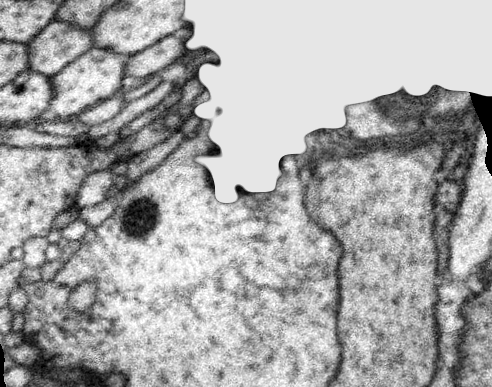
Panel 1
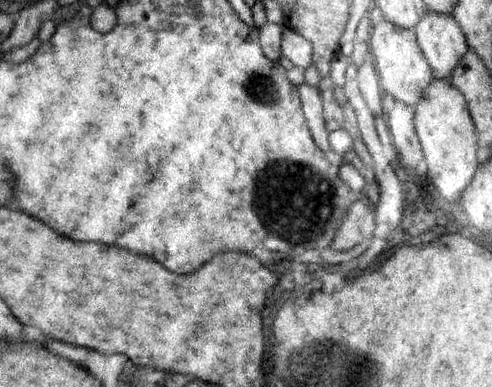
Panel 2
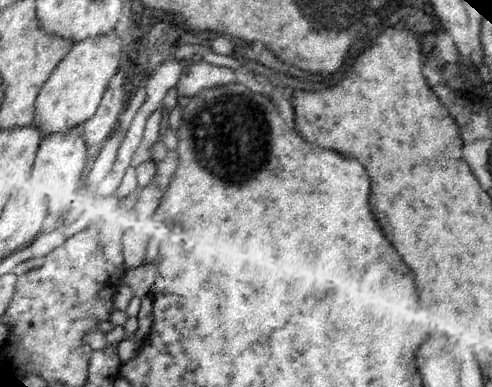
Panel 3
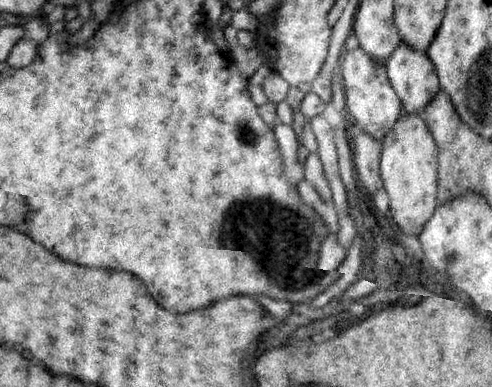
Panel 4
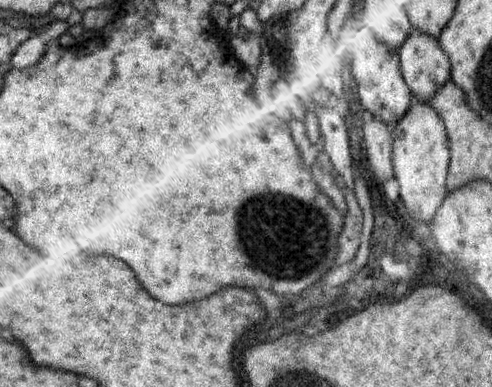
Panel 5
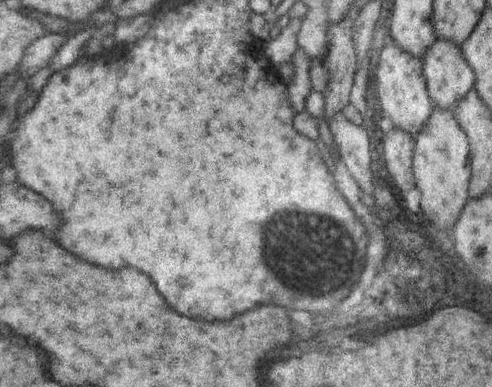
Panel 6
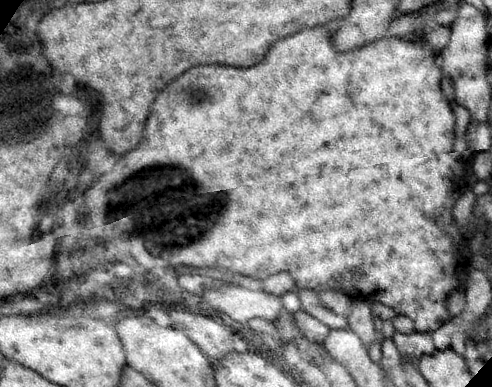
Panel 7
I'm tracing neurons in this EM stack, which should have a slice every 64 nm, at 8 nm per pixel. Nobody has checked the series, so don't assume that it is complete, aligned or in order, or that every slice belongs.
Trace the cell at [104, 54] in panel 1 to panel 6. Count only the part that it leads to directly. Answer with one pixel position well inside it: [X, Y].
[400, 88]

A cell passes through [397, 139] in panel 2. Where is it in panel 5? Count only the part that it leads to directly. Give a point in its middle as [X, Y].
[378, 139]

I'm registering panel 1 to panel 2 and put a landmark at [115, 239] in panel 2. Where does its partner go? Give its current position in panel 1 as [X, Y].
[325, 313]

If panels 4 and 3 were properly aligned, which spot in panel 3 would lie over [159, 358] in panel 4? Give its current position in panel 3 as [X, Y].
[400, 131]

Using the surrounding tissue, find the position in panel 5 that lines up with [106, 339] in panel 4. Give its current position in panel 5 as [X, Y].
[89, 326]

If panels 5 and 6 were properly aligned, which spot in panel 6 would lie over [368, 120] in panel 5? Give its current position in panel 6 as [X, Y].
[389, 135]

